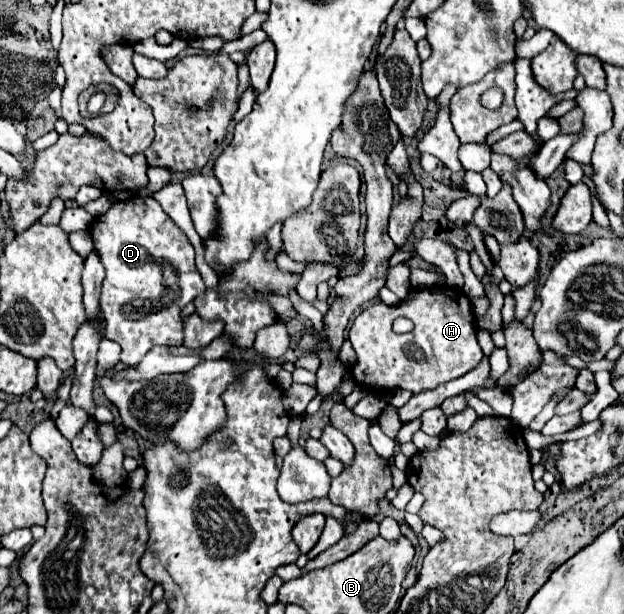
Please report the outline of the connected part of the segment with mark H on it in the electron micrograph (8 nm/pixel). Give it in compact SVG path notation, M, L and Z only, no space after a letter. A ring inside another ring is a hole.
M454 288L412 290L404 304L398 304L396 308L374 302L366 306L354 320L354 326L348 332L348 340L352 342L352 348L358 356L356 364L352 366L352 378L356 384L378 390L404 388L412 394L436 388L442 382L470 372L484 356L476 342L470 298L462 290ZM400 316L414 322L412 332L392 332L392 322Z

